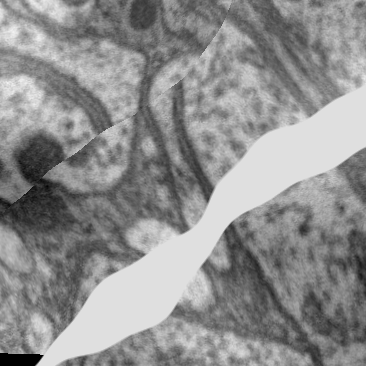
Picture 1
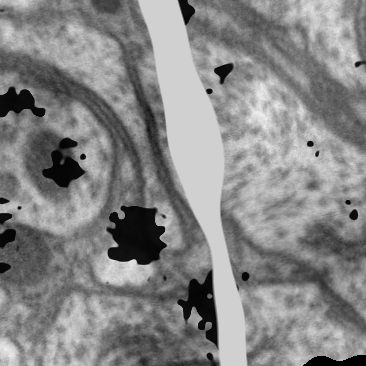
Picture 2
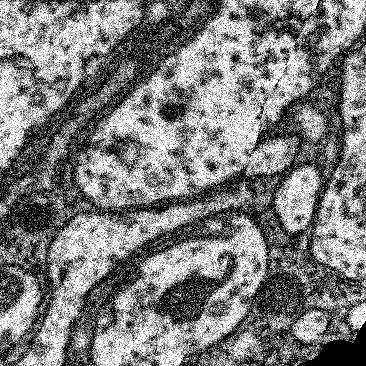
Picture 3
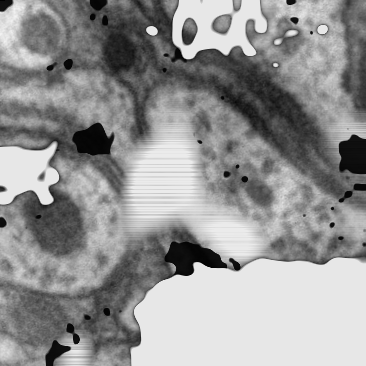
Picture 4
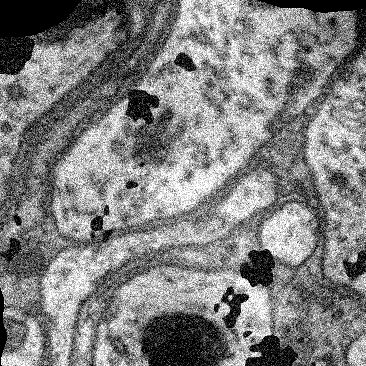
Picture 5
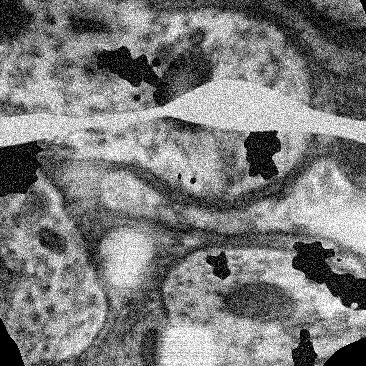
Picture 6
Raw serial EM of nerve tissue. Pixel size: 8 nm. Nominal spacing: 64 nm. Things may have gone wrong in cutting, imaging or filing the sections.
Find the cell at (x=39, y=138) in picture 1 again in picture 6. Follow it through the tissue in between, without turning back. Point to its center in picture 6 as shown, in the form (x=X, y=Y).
(x=230, y=298)

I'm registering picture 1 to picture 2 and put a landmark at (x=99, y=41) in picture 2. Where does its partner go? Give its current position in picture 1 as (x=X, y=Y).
(x=127, y=55)

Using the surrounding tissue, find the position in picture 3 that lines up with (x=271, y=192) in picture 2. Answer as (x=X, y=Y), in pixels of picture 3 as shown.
(x=252, y=118)

